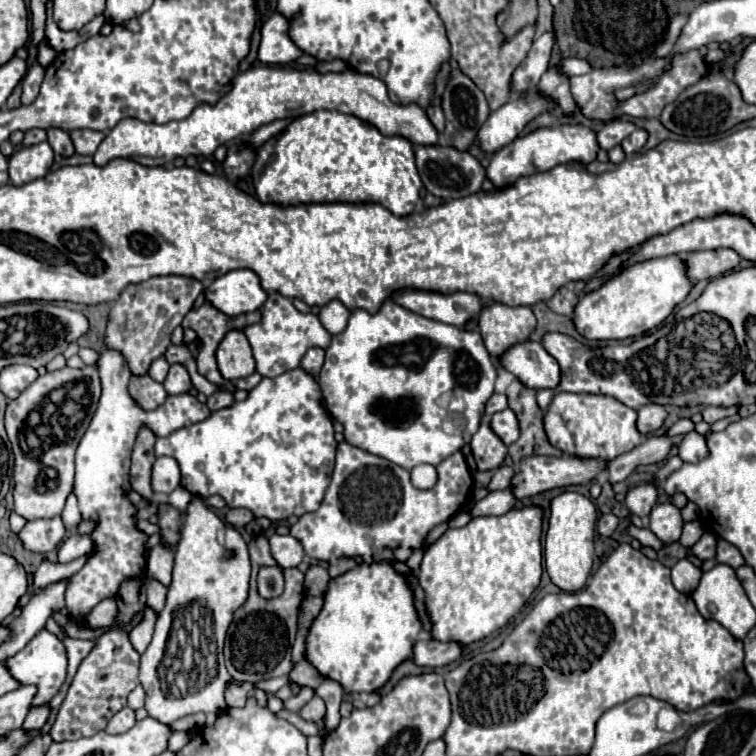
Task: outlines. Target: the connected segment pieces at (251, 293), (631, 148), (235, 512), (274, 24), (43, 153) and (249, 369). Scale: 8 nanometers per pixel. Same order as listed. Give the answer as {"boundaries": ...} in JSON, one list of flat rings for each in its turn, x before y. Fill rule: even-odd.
{"boundaries":[[[233,270,213,280,205,290,205,300,225,316,239,316,259,310,267,298,257,274,251,270]],[[637,128,633,134,629,134,629,136,621,142,621,146,623,146,625,154,631,156,631,154,641,152,641,148,643,148,645,142,647,142,647,138,649,138,649,132,643,130,643,128]],[[231,508,229,512,227,512,227,522,231,524,231,526,247,526,249,522,253,522,255,520,255,516,253,516,253,512,251,510,245,510,245,508]],[[275,12,261,28,257,58,269,66,285,66,303,56,303,50,289,38,289,20]],[[47,142,35,146,23,146,9,158,9,178,13,186,27,184,37,178,45,178,53,164,53,150]],[[229,330,217,346,219,372,227,380,237,380,255,372,255,358,249,340,241,330]]]}

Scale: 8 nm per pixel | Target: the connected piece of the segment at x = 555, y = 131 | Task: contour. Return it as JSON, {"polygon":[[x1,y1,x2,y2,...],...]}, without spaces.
{"polygon":[[561,124,555,128,537,128,517,140,513,140,509,146,497,150,487,166,487,178,497,186,509,186,509,182,515,182,521,178,521,174,537,174,551,170,557,166,557,162,581,162,589,164,597,160,599,142,597,132,593,128,587,128,583,124]]}

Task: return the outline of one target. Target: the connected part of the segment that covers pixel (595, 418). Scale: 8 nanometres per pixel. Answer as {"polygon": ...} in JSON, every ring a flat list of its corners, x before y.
{"polygon":[[557,392,543,416,543,426,549,442,569,456,613,460,641,444,643,436,637,432,635,420,637,412,615,398]]}

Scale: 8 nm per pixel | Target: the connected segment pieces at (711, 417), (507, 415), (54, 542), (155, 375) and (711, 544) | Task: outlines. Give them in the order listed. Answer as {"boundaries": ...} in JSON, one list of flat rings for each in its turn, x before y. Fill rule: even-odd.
{"boundaries":[[[715,406,703,408,703,420,707,424,713,424,713,422,717,422,721,418,729,418,729,416,735,416,735,414,737,414,737,410,721,410,721,408,715,408]],[[509,408,491,416,491,428,503,440,505,446,513,444,519,438,519,424,517,424,515,412]],[[61,516,47,518,47,520,33,520,27,522,25,528,19,532,23,546,33,552,49,552,55,550,67,534,67,528]],[[159,358,159,360,155,360,155,362,151,364,151,368,149,368,149,376,151,376,155,382,163,384,165,378,167,378,167,370,169,370,167,360,165,360,165,358]],[[705,532,703,538,691,548,691,552,699,558,699,560,709,560,715,558,715,534]]]}

